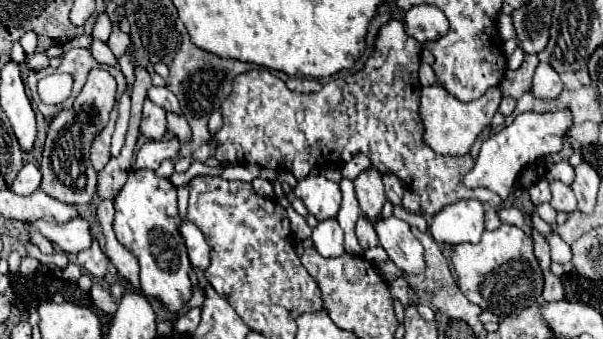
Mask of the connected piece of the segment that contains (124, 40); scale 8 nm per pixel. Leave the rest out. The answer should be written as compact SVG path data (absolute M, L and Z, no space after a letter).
M118 24L112 26L112 34L110 34L110 40L108 40L108 46L110 46L110 50L114 52L114 56L116 56L118 60L120 60L120 56L126 52L126 48L130 46L128 34L120 32L120 30L118 30Z

